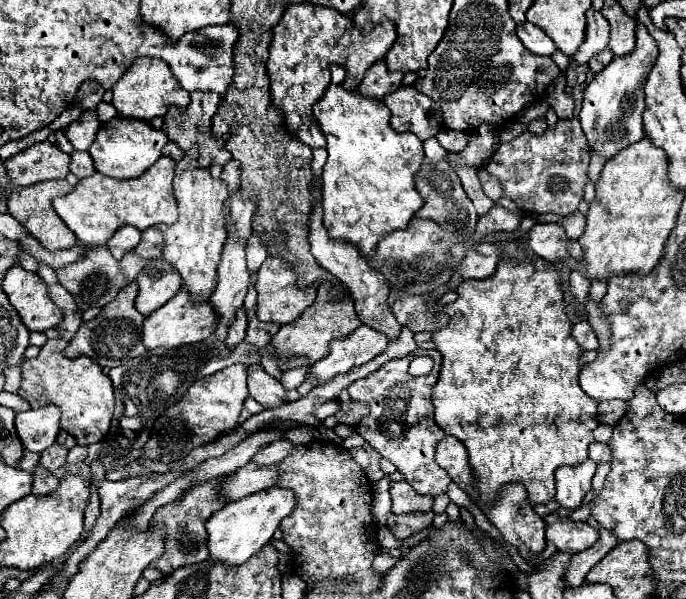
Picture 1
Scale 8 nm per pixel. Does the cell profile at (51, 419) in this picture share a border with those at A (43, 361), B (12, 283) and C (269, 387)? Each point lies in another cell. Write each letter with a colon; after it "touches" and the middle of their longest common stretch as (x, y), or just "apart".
A: touches (53, 405)
B: apart
C: apart

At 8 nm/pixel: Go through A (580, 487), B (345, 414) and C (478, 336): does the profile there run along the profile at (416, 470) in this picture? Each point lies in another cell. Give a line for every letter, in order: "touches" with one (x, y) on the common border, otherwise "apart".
A: apart
B: touches (362, 404)
C: touches (432, 393)

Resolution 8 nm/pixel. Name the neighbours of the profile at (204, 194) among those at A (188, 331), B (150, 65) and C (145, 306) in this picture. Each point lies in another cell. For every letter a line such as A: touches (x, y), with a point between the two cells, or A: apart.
A: touches (191, 298)
B: apart
C: touches (175, 269)

